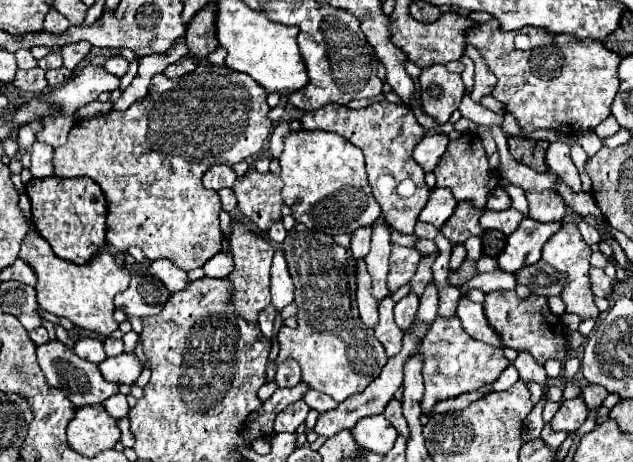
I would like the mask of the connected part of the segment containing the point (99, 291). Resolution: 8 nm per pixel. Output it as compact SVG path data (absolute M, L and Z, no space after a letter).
M27 235L23 241L23 247L19 251L19 257L27 261L35 273L37 273L37 303L57 315L67 317L77 327L83 327L87 331L97 331L101 335L109 335L119 327L119 323L113 319L113 297L129 287L129 271L115 265L115 257L109 251L101 251L91 259L87 265L75 265L71 261L65 261L53 253L49 243L41 235Z

